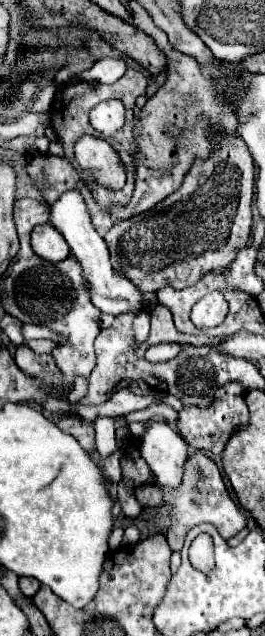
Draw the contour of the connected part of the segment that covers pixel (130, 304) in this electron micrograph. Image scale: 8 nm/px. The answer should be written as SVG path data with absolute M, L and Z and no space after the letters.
M70 190L56 200L56 204L50 208L50 222L62 232L74 258L82 264L82 276L84 276L90 300L98 310L114 314L114 316L126 314L126 312L132 312L132 314L142 312L142 292L128 278L122 278L112 270L106 242L94 230L94 226L90 222L90 214L88 214L86 204L84 204L82 196L78 194L78 190Z

